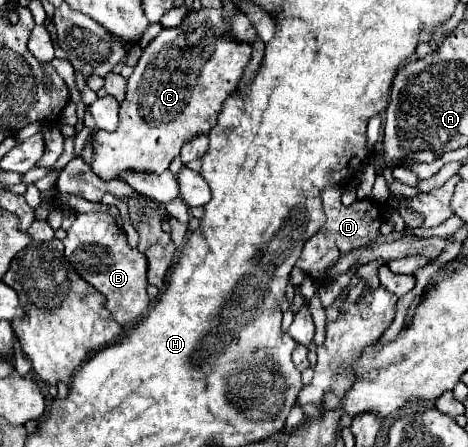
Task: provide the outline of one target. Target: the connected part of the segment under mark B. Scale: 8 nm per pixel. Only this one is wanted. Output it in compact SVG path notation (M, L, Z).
M79 213L73 225L67 229L63 245L65 259L81 275L81 279L85 279L91 287L105 295L105 309L109 311L113 321L129 329L129 325L137 323L145 315L145 311L149 309L145 257L137 249L129 249L125 233L117 229L111 215Z

